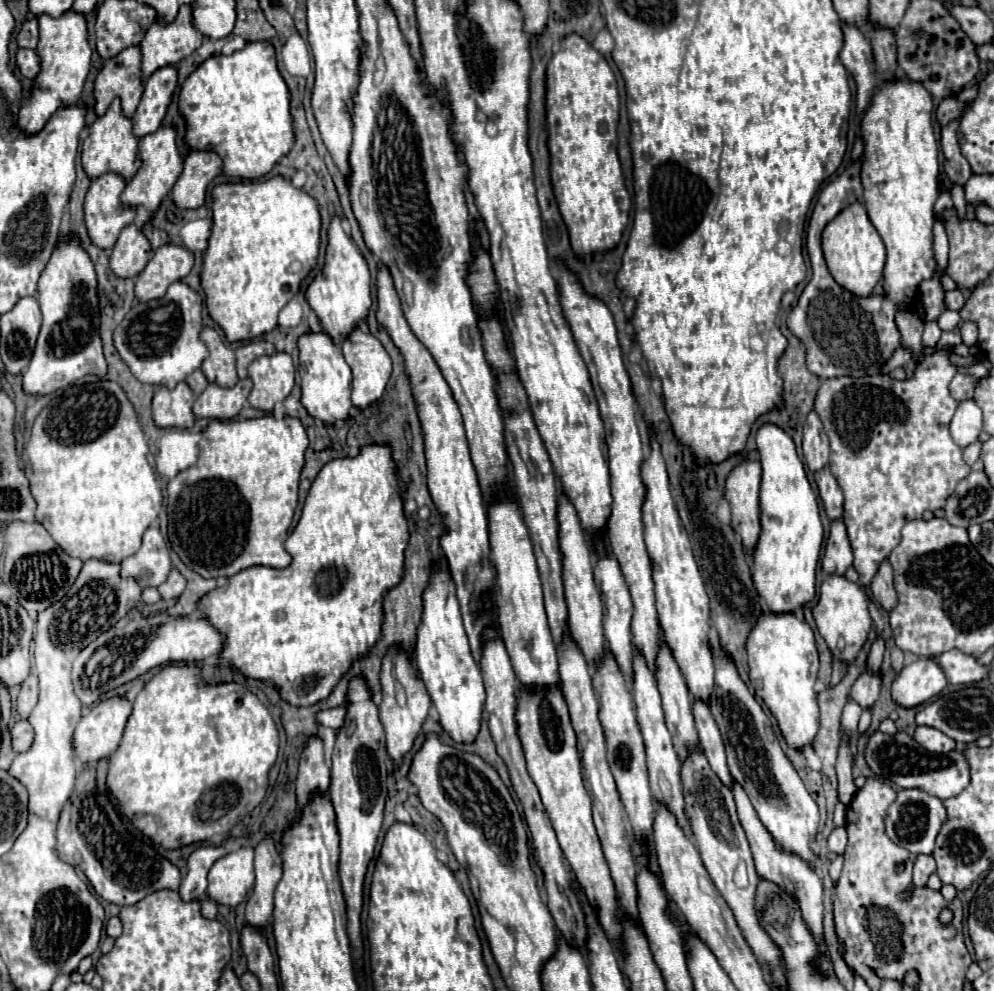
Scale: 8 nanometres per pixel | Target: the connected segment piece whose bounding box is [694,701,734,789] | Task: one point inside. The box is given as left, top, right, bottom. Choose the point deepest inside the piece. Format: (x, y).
(710, 739)

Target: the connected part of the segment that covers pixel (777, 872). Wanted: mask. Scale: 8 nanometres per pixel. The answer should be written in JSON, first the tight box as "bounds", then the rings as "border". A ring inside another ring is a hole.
{"bounds":[734,783,832,975],"border":[[[734,783],[734,801],[736,801],[736,807],[738,807],[738,817],[740,817],[740,823],[746,831],[746,837],[748,837],[748,843],[750,843],[750,849],[752,849],[752,855],[754,855],[754,865],[756,865],[756,873],[760,879],[764,881],[772,881],[776,885],[780,885],[780,889],[784,891],[790,891],[798,905],[800,905],[800,911],[802,911],[802,917],[804,917],[804,923],[808,925],[808,929],[812,931],[812,935],[816,937],[816,943],[822,947],[822,951],[818,953],[818,959],[816,959],[816,971],[820,975],[828,975],[832,971],[832,961],[828,957],[828,951],[824,949],[824,931],[822,931],[822,881],[820,877],[802,861],[798,859],[796,855],[788,855],[788,853],[782,853],[776,843],[772,841],[770,833],[766,831],[766,827],[760,823],[748,795],[744,793],[744,789]]]}

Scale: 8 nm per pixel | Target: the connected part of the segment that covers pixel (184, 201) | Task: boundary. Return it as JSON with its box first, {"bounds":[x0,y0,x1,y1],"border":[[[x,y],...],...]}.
{"bounds":[172,151,222,209],"border":[[[192,151],[184,161],[184,171],[172,187],[172,199],[178,207],[198,209],[204,205],[206,187],[222,171],[222,159],[212,151]]]}

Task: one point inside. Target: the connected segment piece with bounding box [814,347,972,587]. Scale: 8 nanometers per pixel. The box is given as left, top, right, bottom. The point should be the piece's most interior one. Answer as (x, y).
(891, 452)

